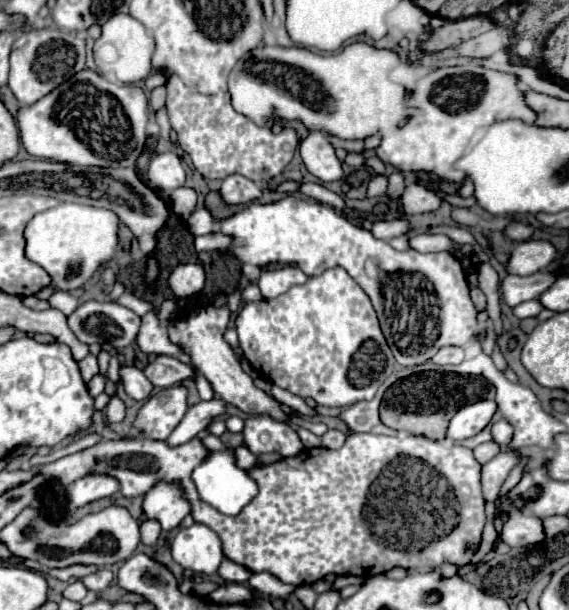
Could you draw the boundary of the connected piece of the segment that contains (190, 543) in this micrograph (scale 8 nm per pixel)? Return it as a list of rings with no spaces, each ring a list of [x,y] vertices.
[[[199,522],[177,530],[171,544],[171,554],[183,568],[203,574],[215,574],[223,560],[219,536]]]

